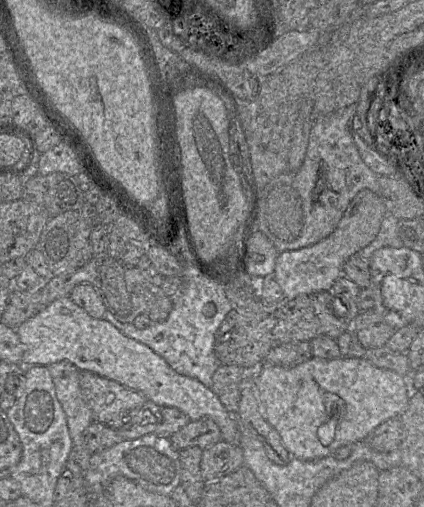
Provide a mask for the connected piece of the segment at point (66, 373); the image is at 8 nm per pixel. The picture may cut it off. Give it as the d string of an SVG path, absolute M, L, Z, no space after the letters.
M69 361L48 366L55 387L55 394L67 418L72 441L72 458L86 473L91 453L84 441L84 431L93 422L90 407L79 384L80 371Z

